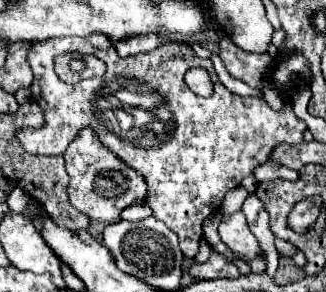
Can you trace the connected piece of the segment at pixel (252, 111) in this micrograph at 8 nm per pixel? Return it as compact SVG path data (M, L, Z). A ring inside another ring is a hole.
M95 33L91 37L57 37L51 41L35 43L29 51L29 63L35 73L31 85L31 97L43 107L45 125L41 129L21 129L17 133L21 147L33 155L59 155L65 153L67 145L75 139L75 135L83 127L93 127L103 145L107 145L107 149L111 149L129 167L133 167L145 177L149 189L145 203L151 207L155 219L163 221L173 233L177 233L181 251L189 259L193 259L199 251L203 219L219 209L225 193L239 187L241 181L249 177L257 165L269 159L271 151L277 145L303 143L303 133L307 131L305 121L295 117L291 99L285 99L285 107L281 111L273 111L263 97L241 97L227 91L219 83L213 63L209 59L197 57L193 49L187 47L185 43L165 43L151 53L139 53L121 59L111 41L103 35ZM73 51L103 59L103 63L107 65L107 73L99 79L81 81L77 85L65 85L57 77L53 61L55 55ZM191 67L203 67L209 71L211 81L215 83L215 91L209 99L195 95L183 81L183 75Z

